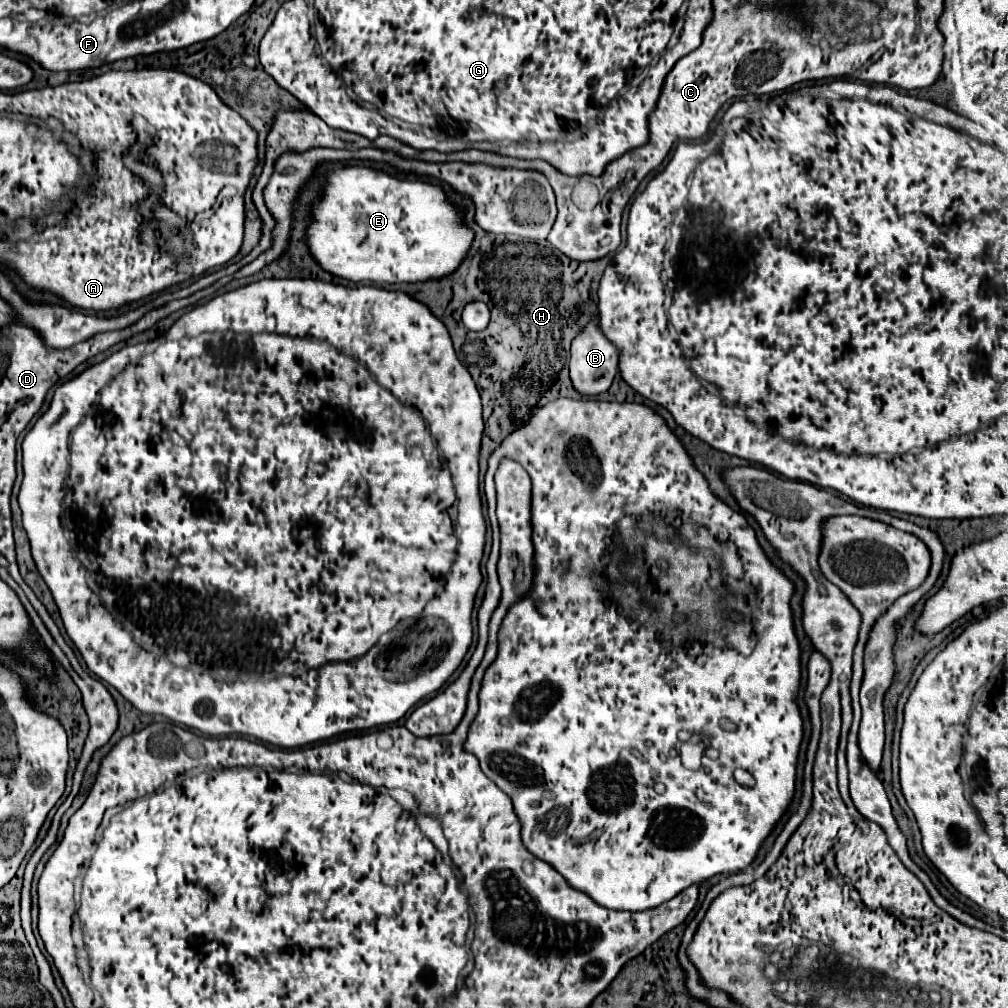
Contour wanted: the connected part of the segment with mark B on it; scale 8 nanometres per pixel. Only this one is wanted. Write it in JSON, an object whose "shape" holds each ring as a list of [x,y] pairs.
{"shape":[[[592,321],[572,341],[572,351],[570,351],[570,379],[572,379],[574,387],[582,395],[604,393],[612,385],[612,381],[614,381],[614,377],[618,373],[618,361],[620,361],[618,347],[604,335],[602,327]]]}

